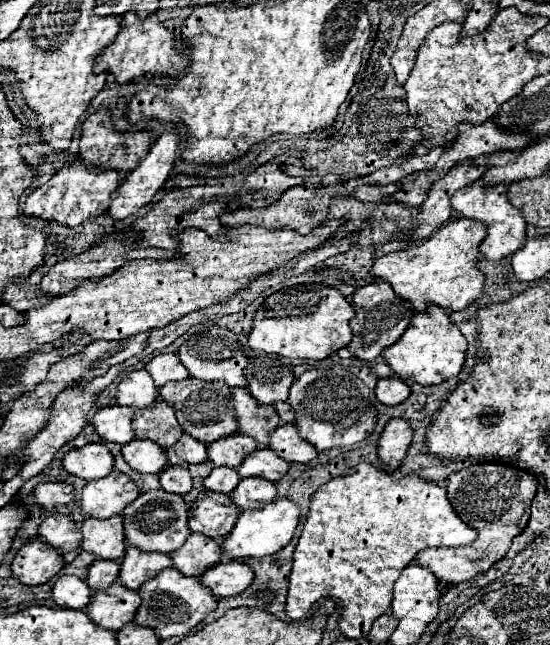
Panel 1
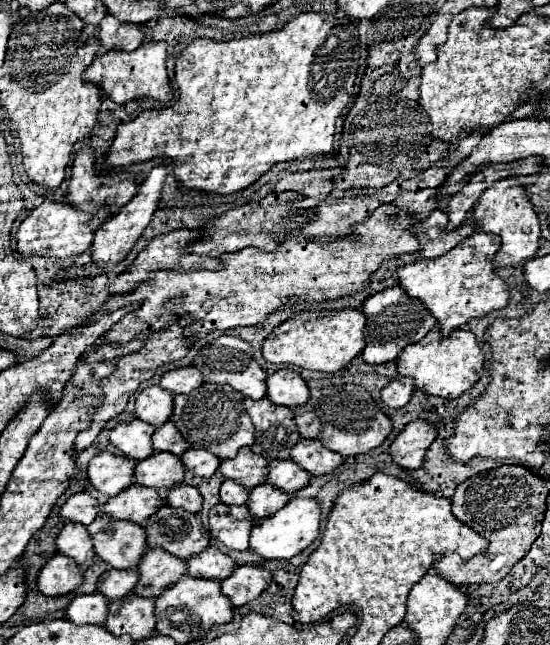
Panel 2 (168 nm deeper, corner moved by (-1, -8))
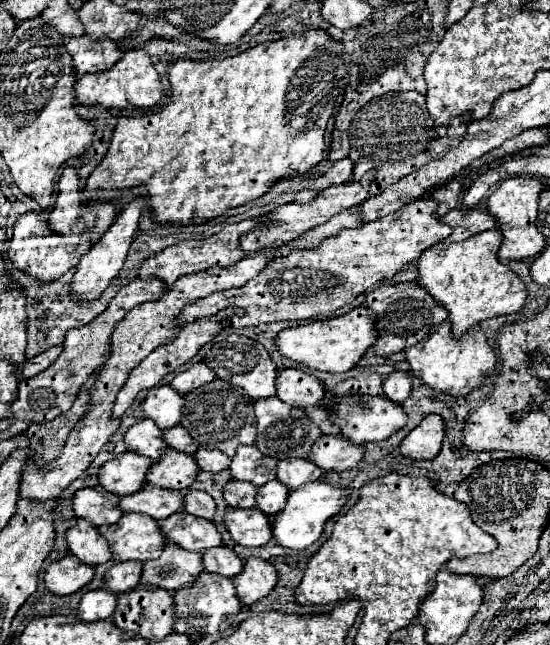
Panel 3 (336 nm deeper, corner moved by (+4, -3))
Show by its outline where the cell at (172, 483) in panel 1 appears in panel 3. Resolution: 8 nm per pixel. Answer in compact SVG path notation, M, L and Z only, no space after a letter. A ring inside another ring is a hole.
M187 489L185 491L185 513L203 517L203 519L213 519L215 513L215 501L209 493L197 491L197 489Z

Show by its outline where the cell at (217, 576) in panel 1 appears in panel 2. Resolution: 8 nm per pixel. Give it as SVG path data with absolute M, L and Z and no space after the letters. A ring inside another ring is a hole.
M238 566L234 574L222 580L222 592L234 606L244 606L258 598L272 582L272 572L262 566Z

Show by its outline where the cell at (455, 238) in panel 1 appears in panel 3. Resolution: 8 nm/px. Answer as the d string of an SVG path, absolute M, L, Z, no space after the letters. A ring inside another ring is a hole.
M489 229L459 243L435 243L417 261L417 283L441 303L451 321L451 337L459 339L469 327L495 315L509 315L523 307L525 285L513 271L497 259L501 231Z

